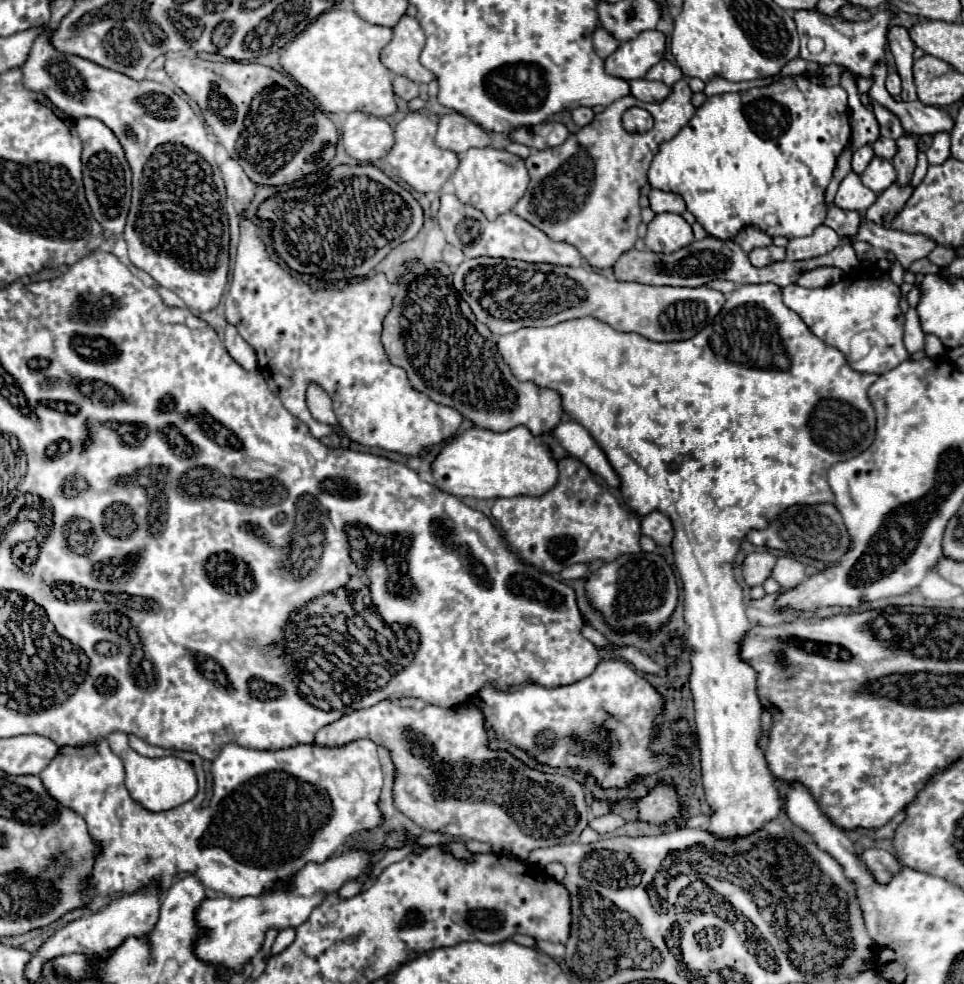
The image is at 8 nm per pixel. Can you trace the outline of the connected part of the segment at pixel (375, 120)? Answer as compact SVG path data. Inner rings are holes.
M353 111L347 115L341 141L347 155L359 163L375 163L389 153L393 145L393 129L385 119Z

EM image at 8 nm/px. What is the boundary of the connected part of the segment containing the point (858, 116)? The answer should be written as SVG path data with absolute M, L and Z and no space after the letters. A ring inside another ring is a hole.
M843 71L841 75L841 87L849 93L849 117L851 117L851 149L859 149L863 145L869 145L879 137L879 125L875 115L863 107L859 101L859 91L855 87L855 81L851 79L849 71Z

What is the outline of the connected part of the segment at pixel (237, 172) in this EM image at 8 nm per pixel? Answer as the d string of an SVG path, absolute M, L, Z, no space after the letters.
M227 159L225 163L219 165L227 195L233 197L235 209L241 211L251 199L253 199L253 181L243 173L241 165L235 159Z

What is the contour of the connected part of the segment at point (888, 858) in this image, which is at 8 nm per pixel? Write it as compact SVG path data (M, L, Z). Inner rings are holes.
M865 849L863 851L863 861L867 861L869 865L873 865L873 863L877 863L877 871L873 871L875 873L875 877L877 877L877 881L887 881L893 873L897 873L899 869L901 869L901 865L899 865L899 861L893 857L893 853L889 853L889 851L883 851L883 849Z

